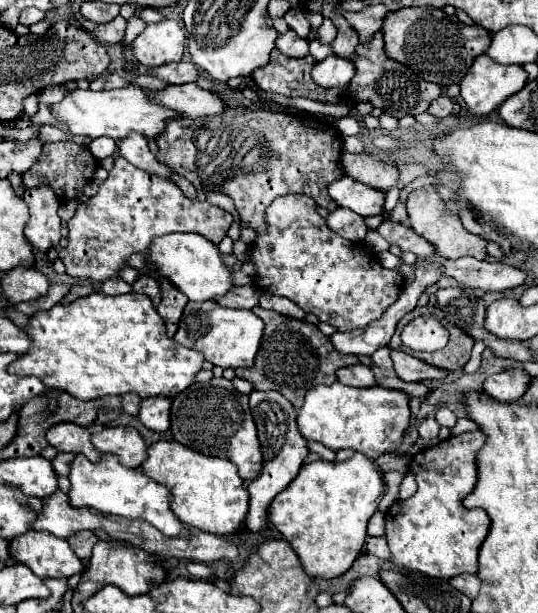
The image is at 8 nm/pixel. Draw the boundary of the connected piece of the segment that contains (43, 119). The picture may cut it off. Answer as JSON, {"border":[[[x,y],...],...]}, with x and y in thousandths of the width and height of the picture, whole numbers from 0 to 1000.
{"border":[[[72,170],[72,178],[71,183],[58,191],[58,204],[84,204],[91,202],[97,206],[102,206],[115,212],[117,215],[125,217],[125,207],[117,206],[117,202],[110,202],[102,192],[93,184],[93,179],[87,179],[89,175],[82,170]]]}

